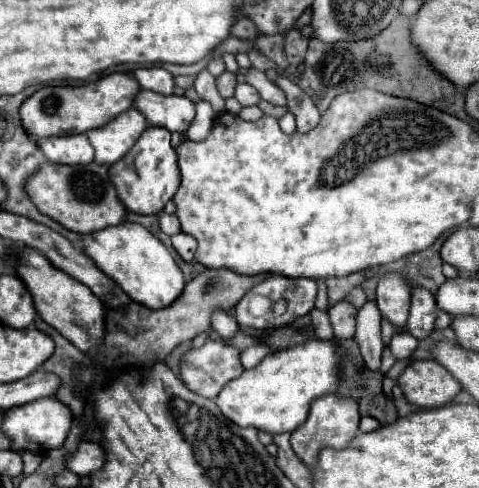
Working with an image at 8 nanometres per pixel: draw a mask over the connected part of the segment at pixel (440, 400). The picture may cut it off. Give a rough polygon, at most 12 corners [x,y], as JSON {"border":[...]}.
{"border":[[434,359],[412,361],[398,379],[408,403],[432,409],[462,389]]}

